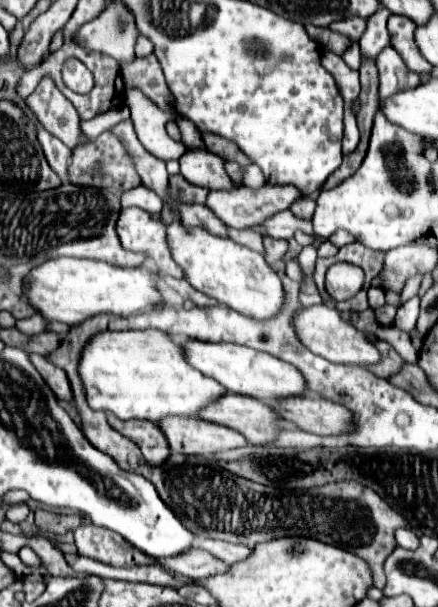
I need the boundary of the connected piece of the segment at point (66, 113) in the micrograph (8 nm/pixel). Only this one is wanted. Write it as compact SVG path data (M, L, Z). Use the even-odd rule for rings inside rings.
M44 77L38 83L36 91L26 99L26 103L34 111L36 119L44 125L44 129L50 131L54 137L58 137L70 149L76 149L78 145L90 141L80 129L78 111L58 91L58 87L50 77Z

